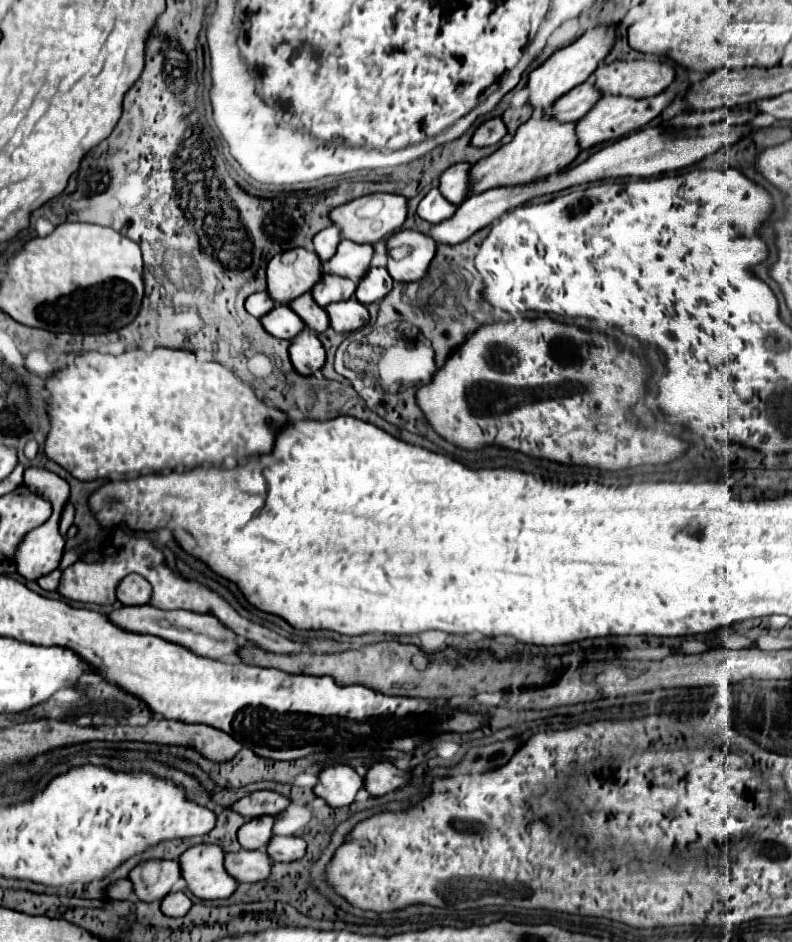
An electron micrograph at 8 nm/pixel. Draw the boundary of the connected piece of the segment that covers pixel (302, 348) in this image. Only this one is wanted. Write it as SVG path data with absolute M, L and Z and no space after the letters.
M301 333L291 343L289 355L291 355L291 363L293 363L295 371L303 377L313 375L325 363L325 349L323 349L321 341L311 333Z

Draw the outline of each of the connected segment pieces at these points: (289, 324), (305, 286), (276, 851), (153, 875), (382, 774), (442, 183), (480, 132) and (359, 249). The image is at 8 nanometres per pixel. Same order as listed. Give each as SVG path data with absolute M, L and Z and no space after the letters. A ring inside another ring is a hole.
M277 305L277 309L269 311L269 315L263 315L261 323L267 333L279 339L295 339L305 329L301 317L295 315L287 305Z
M289 249L275 255L267 265L267 289L275 303L289 303L313 289L321 279L321 261L317 253Z
M273 837L267 847L267 855L273 861L297 861L305 855L307 843L301 837Z
M145 861L129 873L129 879L133 883L133 895L147 903L163 899L179 877L181 871L177 861ZM143 867L151 867L155 871L147 871L147 877L143 877Z
M377 761L367 769L363 779L365 779L365 791L369 795L379 797L405 785L409 779L409 773L399 771L391 761Z
M457 163L445 169L439 177L439 191L449 199L449 203L459 205L467 199L467 183L469 183L469 163Z
M493 117L485 123L481 123L475 133L473 133L473 139L471 139L471 145L475 147L487 147L487 145L495 145L499 143L499 139L507 133L505 129L505 123L501 117Z
M343 239L337 247L333 259L323 263L323 271L335 273L359 283L359 279L367 273L373 257L373 245L369 243L353 243Z

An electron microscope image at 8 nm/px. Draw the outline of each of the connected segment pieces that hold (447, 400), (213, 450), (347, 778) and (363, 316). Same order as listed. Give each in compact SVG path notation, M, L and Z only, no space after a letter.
M549 317L513 319L477 327L471 339L461 343L433 373L431 383L417 391L415 399L433 431L465 451L499 445L563 465L621 471L641 465L667 465L691 447L691 443L671 433L641 427L637 417L629 413L645 397L645 381L651 375L647 371L649 365L639 355L621 349L613 337L599 331L583 331L577 325L565 325Z
M155 349L149 355L143 351L127 351L121 355L103 355L97 351L79 351L75 353L75 359L71 363L67 363L65 367L59 367L49 379L45 389L49 391L49 421L51 421L51 429L45 441L45 457L49 461L55 461L57 465L61 465L63 469L67 469L75 479L79 481L91 481L91 479L101 479L107 477L111 473L139 473L143 469L149 471L161 471L163 467L171 469L171 471L183 471L183 469L193 469L197 465L203 463L223 463L223 459L227 455L233 455L235 459L243 459L247 455L261 455L261 453L269 453L273 449L273 441L275 441L275 433L285 427L287 423L287 415L281 413L275 407L267 407L263 401L259 401L253 393L253 389L243 383L241 379L237 379L227 367L223 367L221 363L215 361L199 361L195 357L195 353L191 351L173 351L173 349Z
M329 765L321 769L313 793L331 807L345 807L355 801L355 793L363 787L363 779L349 765Z
M355 297L349 301L331 303L329 307L325 307L325 311L329 315L329 327L337 333L357 331L359 327L363 327L369 321L367 307L359 303Z

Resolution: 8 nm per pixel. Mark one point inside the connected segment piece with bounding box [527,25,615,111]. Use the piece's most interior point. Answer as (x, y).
(572, 65)

